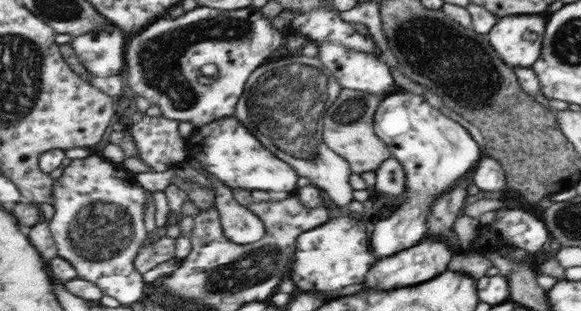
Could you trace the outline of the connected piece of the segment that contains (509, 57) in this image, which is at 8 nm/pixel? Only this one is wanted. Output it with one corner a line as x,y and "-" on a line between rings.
545,16
500,17
486,34
489,46
512,68
530,68
540,55

